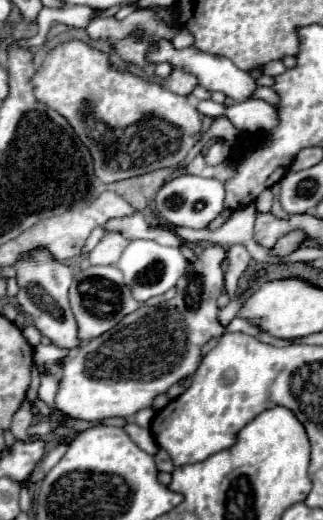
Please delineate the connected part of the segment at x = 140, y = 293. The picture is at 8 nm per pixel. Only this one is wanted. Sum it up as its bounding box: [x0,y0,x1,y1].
[118,240,188,302]

